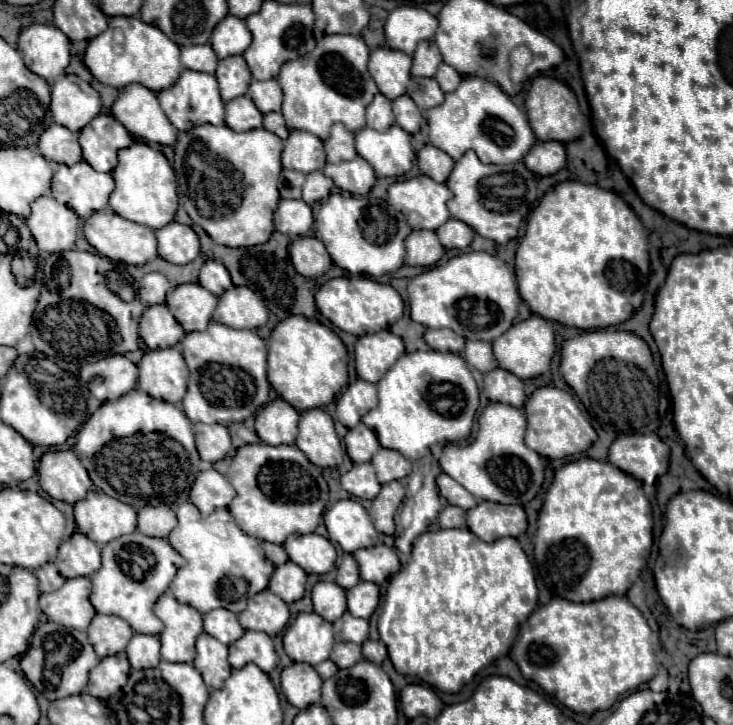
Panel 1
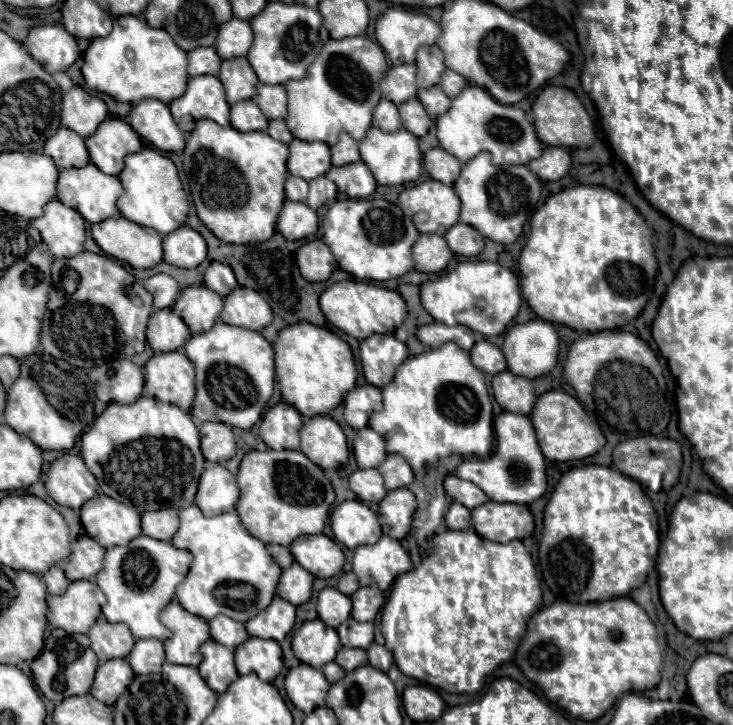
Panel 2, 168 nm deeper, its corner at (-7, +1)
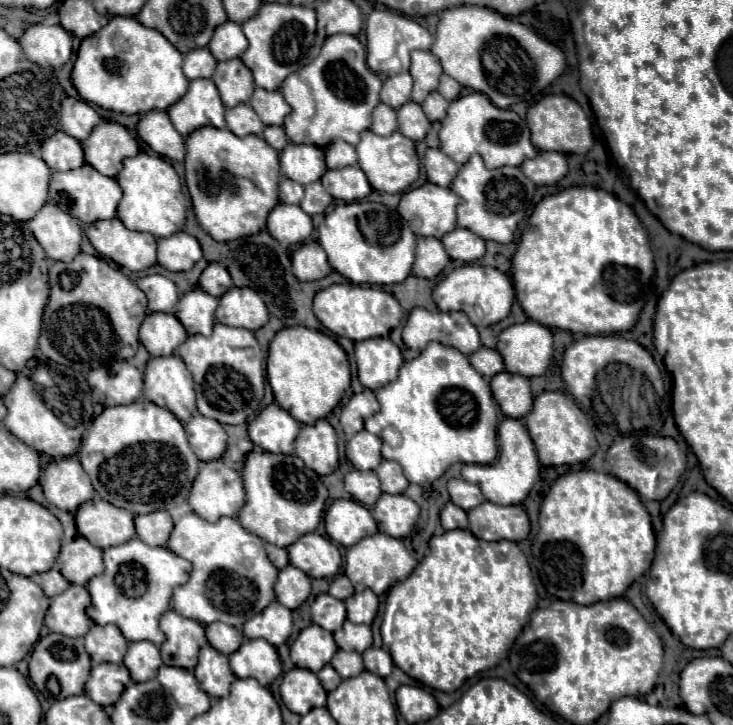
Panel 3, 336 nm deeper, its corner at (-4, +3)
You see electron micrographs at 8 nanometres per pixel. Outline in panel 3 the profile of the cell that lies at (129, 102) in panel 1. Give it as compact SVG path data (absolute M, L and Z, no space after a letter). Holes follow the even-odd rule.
M166 111L144 113L138 123L138 135L160 157L170 161L184 161L184 139L172 127L172 121L168 119Z

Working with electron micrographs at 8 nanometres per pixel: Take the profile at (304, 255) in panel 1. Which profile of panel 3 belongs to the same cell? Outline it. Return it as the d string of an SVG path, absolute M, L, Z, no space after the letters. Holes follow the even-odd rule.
M304 243L292 253L292 271L298 281L318 281L326 277L332 267L318 243Z

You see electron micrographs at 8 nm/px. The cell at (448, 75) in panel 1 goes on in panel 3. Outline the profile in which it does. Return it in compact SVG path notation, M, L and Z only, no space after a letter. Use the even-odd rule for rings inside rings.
M442 75L440 77L440 87L438 87L438 93L440 95L444 95L444 99L448 99L448 101L454 101L458 95L460 95L460 83L456 83L452 77L448 77L448 75Z

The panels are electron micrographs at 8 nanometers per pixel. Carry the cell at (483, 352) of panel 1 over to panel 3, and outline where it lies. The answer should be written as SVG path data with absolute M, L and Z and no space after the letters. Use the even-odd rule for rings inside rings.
M480 347L480 351L472 353L470 363L476 371L480 371L486 377L494 377L496 373L504 371L504 361L500 359L500 353L488 347Z

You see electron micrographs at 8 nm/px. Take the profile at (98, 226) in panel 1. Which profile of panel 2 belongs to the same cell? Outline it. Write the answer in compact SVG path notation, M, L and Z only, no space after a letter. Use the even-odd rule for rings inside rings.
M109 217L91 227L95 243L111 257L135 269L149 269L163 261L161 235L125 217Z

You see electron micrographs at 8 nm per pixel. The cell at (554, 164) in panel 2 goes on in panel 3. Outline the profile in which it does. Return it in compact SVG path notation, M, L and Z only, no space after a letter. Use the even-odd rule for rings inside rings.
M540 151L534 159L526 159L520 169L534 185L554 185L568 173L568 163L562 153Z

